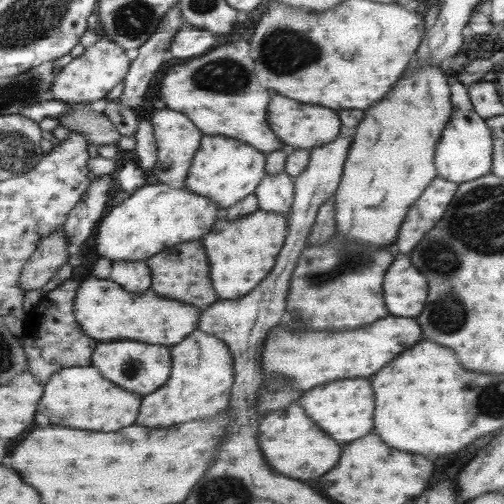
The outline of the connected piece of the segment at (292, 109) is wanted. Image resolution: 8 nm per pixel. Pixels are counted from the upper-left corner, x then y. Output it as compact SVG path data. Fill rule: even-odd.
M273 96L266 106L266 123L274 134L286 146L286 151L308 149L331 142L339 132L339 120L333 110L323 106L307 106L293 102L283 96Z

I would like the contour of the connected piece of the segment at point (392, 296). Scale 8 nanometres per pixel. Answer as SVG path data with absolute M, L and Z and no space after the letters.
M395 256L383 276L383 302L393 316L415 318L425 302L427 280L405 256Z

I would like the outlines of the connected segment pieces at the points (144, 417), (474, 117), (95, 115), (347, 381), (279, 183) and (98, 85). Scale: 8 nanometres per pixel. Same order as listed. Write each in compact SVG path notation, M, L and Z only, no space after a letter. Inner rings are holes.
M197 328L179 344L172 347L173 370L169 380L142 402L139 426L169 428L194 420L204 420L225 410L230 402L234 382L234 363L230 349L222 339L208 335Z
M456 77L450 79L449 92L451 112L439 140L435 143L433 162L437 177L458 185L490 172L492 140L484 118L472 107L467 88Z
M71 109L67 114L60 116L59 122L69 131L82 132L87 140L96 146L116 145L122 135L107 115L103 112L95 112L93 109Z
M345 378L317 385L303 392L297 400L303 412L335 442L351 442L365 436L371 426L373 416L373 392L368 378Z
M284 171L279 174L265 174L254 189L258 208L267 212L278 212L286 219L292 203L294 184Z
M101 38L88 47L85 54L72 59L61 69L52 88L55 99L69 104L91 103L101 98L105 99L119 82L124 82L132 62L127 58L122 46L109 38Z

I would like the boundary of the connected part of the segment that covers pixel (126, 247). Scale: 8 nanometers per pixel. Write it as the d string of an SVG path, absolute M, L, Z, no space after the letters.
M151 181L138 188L128 199L114 206L96 229L93 248L97 259L147 260L179 242L189 242L205 234L222 210L206 196L199 196L185 186L173 189L165 183Z

